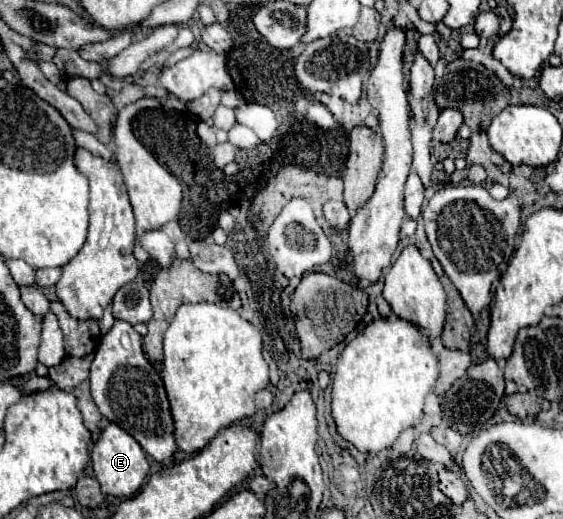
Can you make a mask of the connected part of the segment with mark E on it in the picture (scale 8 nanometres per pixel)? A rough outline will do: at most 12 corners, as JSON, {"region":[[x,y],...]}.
{"region":[[109,423],[91,449],[105,495],[133,497],[149,471],[141,445]]}

